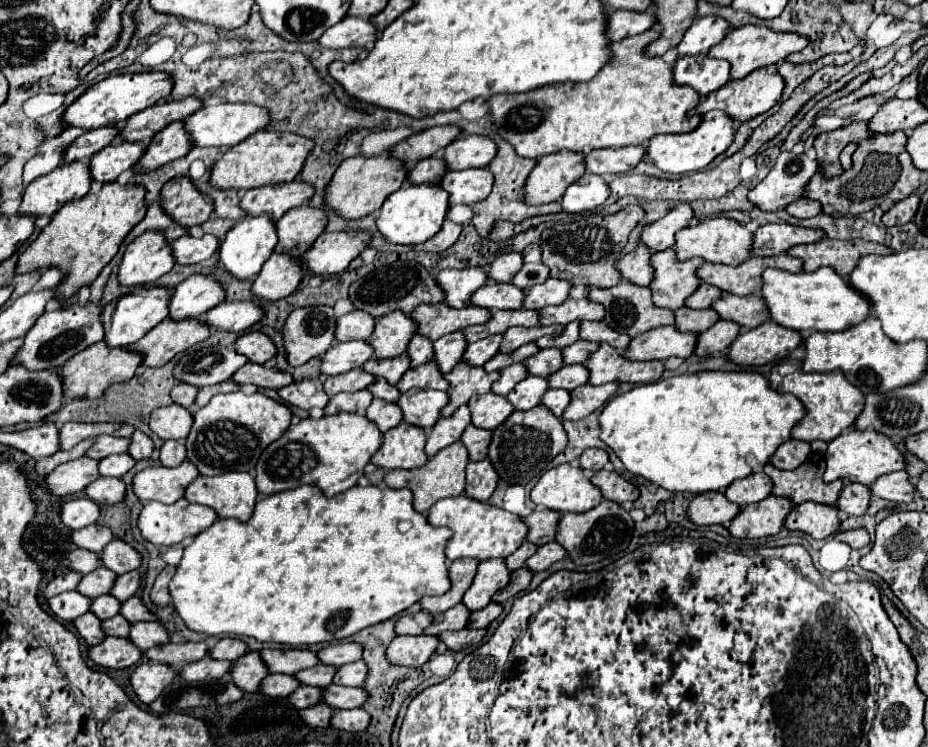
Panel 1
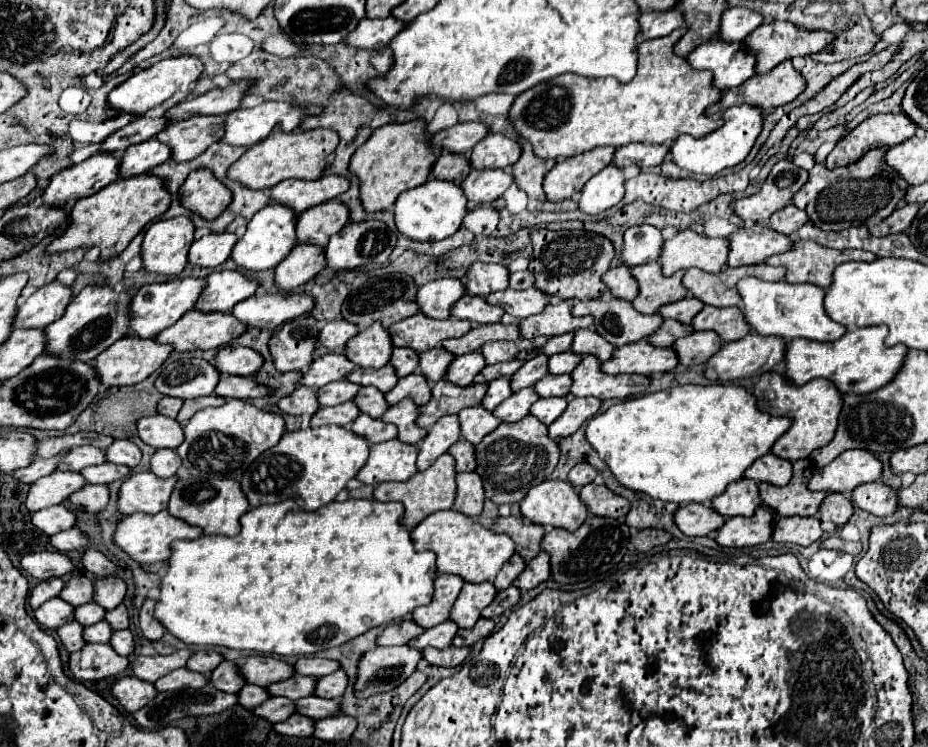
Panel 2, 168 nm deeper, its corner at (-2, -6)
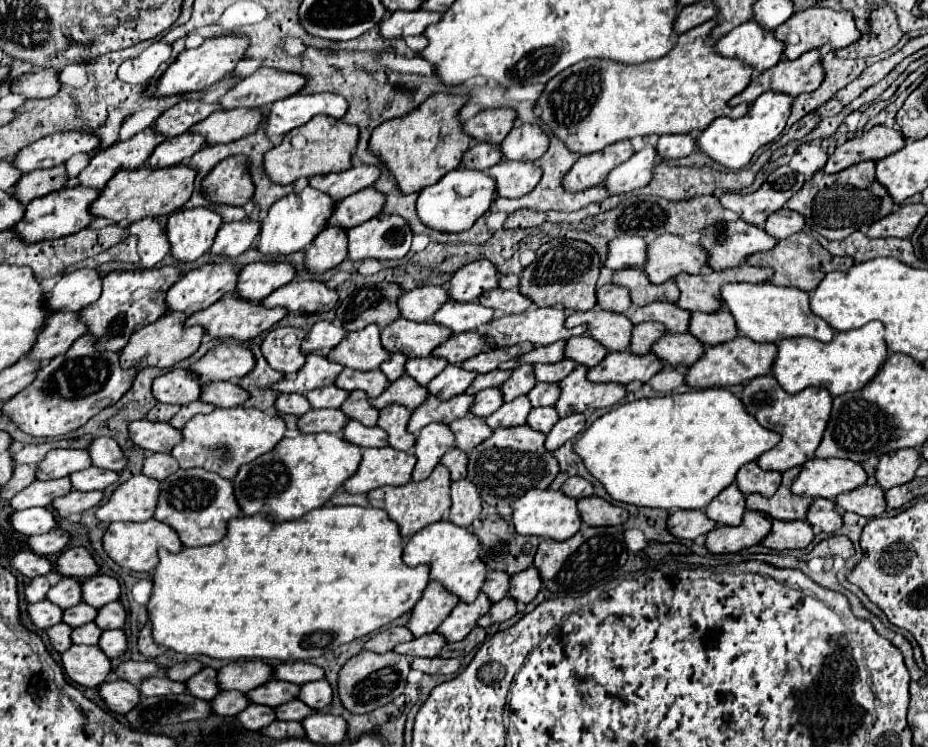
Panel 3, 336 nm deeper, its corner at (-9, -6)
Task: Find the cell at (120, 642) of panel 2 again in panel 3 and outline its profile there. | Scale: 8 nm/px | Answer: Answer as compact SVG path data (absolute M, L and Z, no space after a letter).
M120 629L102 631L98 647L104 651L104 655L108 659L116 659L116 657L124 655L124 651L126 651L126 635L124 635L124 631L120 631Z

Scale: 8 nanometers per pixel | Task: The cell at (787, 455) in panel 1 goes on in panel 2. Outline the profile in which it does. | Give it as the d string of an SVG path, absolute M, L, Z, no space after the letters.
M767 453L765 457L757 459L747 471L745 477L751 477L755 481L771 481L773 485L783 487L785 483L789 483L793 471L791 471L793 463L789 459L781 459L773 453Z

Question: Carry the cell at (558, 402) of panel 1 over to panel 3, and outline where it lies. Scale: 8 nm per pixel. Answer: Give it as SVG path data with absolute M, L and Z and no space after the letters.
M536 407L528 415L528 425L540 433L548 433L552 425L558 421L558 413L554 407Z

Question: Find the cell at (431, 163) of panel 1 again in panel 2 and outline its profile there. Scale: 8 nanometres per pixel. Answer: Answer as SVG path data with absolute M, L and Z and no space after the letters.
M443 153L437 157L431 175L441 181L461 181L469 173L469 161L465 155L459 153Z

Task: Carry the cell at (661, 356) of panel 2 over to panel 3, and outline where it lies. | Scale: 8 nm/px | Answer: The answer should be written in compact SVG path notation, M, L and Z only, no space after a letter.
M630 351L608 353L596 367L592 367L586 377L594 383L622 383L632 381L648 383L652 375L662 369L662 361L654 355L634 355Z

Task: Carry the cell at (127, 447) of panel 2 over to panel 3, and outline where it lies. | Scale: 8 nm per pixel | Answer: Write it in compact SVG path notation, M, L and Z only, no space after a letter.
M96 437L92 439L90 447L88 447L92 465L100 467L100 469L110 469L120 473L126 467L126 457L122 453L122 449L118 447L118 443L112 437Z

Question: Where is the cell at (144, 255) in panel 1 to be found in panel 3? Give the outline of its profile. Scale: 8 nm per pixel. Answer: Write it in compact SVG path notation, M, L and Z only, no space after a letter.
M206 207L180 209L168 217L168 241L170 253L178 261L196 261L210 251L216 231L222 225L222 217Z

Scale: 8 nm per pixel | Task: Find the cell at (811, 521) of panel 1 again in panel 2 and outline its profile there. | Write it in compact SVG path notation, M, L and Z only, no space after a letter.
M777 517L771 539L779 543L797 543L807 547L821 537L823 529L817 517Z

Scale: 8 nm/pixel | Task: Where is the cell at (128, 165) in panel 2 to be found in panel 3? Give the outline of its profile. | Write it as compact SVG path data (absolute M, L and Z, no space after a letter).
M184 133L176 139L166 139L160 143L154 153L146 159L148 167L168 167L178 165L182 161L188 161L196 151L200 151L206 145L206 139L198 133Z

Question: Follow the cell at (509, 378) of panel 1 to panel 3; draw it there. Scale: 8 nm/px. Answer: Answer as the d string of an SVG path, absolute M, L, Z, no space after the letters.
M490 387L490 389L484 389L480 393L474 395L474 403L470 407L470 413L476 415L476 417L482 417L486 419L488 415L492 415L496 409L500 409L502 405L502 395L500 395L500 389L496 387Z

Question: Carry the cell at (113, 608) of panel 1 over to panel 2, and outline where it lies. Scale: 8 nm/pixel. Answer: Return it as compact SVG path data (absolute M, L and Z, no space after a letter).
M87 603L87 605L81 605L81 607L75 609L75 619L87 627L87 625L93 625L93 623L101 621L105 617L105 613L107 611L101 609L101 605Z

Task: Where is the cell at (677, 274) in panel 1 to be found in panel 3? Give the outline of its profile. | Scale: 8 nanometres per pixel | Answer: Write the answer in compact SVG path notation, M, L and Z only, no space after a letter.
M620 269L620 271L614 271L612 283L626 287L630 291L632 303L638 305L638 307L654 303L654 301L676 303L678 295L680 295L674 279L666 281L666 283L660 283L660 285L652 285L646 279L644 271L640 271L640 269Z

